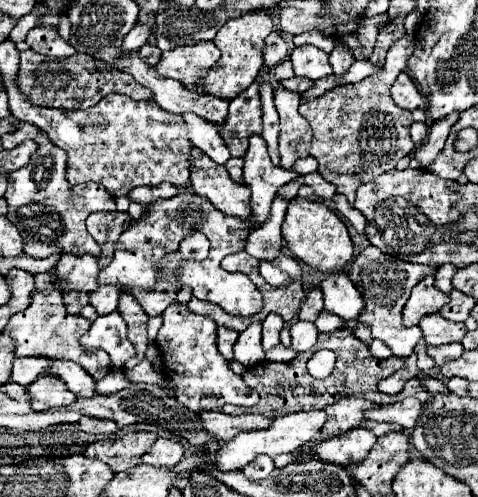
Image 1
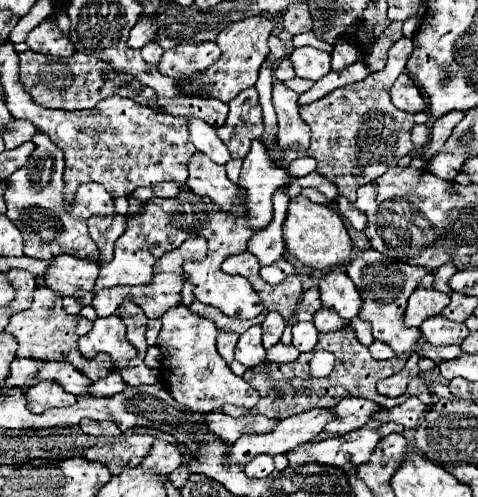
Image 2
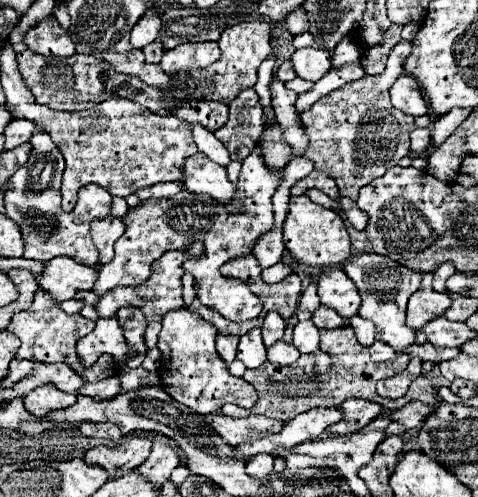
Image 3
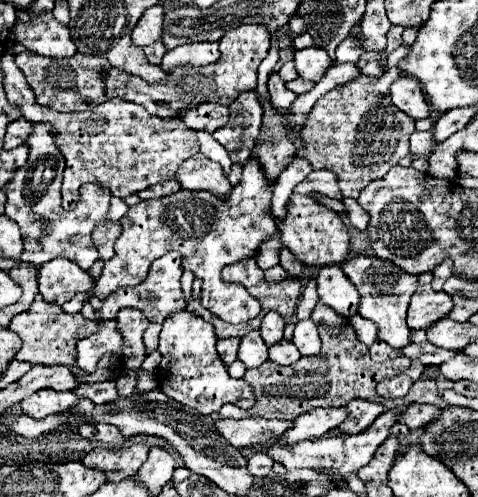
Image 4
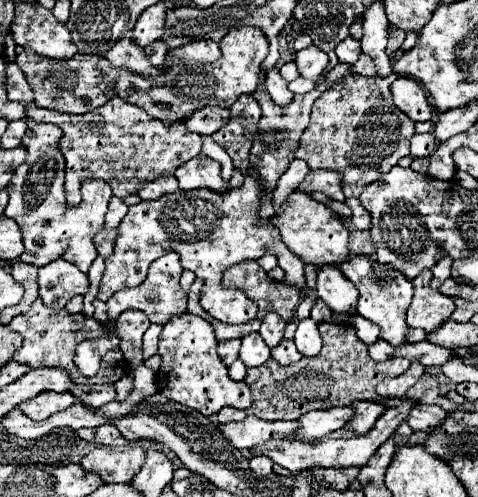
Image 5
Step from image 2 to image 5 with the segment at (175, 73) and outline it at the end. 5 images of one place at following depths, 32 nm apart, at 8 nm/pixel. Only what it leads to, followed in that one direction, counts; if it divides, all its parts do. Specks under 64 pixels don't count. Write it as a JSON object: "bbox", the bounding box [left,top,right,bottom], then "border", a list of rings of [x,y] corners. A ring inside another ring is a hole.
{"bbox":[166,40,220,64],"border":[[[200,40],[200,42],[190,42],[186,46],[174,48],[166,56],[166,64],[172,64],[174,60],[186,60],[186,62],[214,62],[220,58],[220,48],[218,42],[212,40]]]}

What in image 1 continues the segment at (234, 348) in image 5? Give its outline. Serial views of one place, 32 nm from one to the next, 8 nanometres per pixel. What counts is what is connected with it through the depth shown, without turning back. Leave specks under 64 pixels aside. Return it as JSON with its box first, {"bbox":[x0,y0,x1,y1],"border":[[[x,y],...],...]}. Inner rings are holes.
{"bbox":[218,328,238,362],"border":[[[218,328],[218,350],[220,354],[232,362],[232,346],[238,338],[238,332],[236,330],[230,330],[230,328]]]}

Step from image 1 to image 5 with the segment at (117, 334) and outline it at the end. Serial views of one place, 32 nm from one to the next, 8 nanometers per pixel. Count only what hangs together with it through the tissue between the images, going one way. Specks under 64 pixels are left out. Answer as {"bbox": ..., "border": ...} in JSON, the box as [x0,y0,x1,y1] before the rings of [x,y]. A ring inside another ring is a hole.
{"bbox":[74,322,120,376],"border":[[[106,322],[104,336],[98,336],[96,340],[84,340],[82,344],[78,344],[78,352],[76,352],[74,362],[84,376],[94,376],[98,372],[98,364],[100,364],[102,356],[108,350],[118,348],[118,344],[120,344],[120,338],[116,336],[114,324]]]}

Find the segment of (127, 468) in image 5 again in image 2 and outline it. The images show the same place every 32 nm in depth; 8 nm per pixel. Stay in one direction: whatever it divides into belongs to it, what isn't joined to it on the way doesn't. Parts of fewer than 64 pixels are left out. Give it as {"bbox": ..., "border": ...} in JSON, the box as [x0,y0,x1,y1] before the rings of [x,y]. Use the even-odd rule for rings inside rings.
{"bbox":[86,434,156,476],"border":[[[128,434],[122,442],[114,444],[96,444],[86,450],[88,460],[104,462],[110,472],[116,476],[122,472],[124,466],[138,466],[142,458],[150,452],[152,442],[156,438],[152,434]]]}

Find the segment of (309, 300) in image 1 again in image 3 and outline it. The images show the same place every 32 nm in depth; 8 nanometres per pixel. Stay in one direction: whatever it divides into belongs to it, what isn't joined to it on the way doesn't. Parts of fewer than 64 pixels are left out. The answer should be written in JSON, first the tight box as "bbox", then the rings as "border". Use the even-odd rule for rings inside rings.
{"bbox":[296,284,320,320],"border":[[[312,284],[302,292],[300,303],[296,310],[298,320],[310,320],[318,306],[320,306],[320,302],[318,302],[318,294],[316,294],[316,286]]]}

